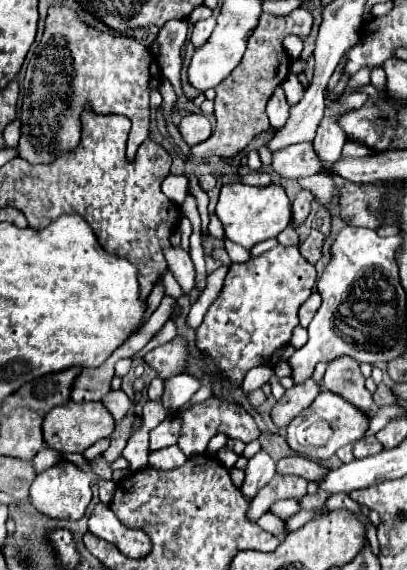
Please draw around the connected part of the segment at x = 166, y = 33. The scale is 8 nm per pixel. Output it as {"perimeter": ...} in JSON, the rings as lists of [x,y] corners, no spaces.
{"perimeter":[[[168,21],[156,37],[160,45],[162,75],[172,83],[178,97],[186,97],[180,81],[180,71],[182,71],[180,49],[186,41],[186,33],[188,33],[188,21]]]}

